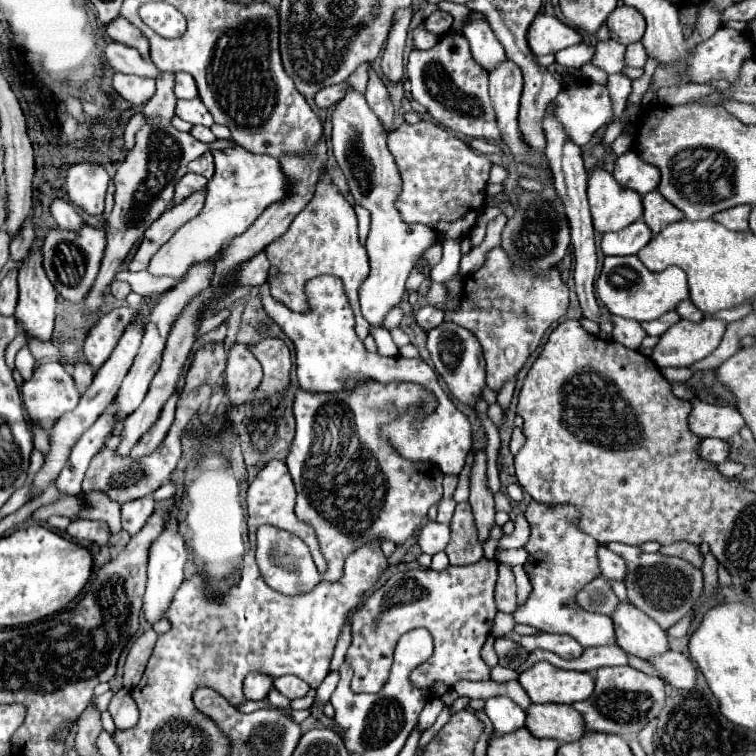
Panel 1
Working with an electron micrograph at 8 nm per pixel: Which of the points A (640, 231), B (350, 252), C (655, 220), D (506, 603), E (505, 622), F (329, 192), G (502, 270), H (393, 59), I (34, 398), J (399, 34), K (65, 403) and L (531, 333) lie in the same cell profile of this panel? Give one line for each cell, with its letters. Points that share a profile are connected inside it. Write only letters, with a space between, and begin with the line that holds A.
A
B F
C
D
E
G L
H J
I K

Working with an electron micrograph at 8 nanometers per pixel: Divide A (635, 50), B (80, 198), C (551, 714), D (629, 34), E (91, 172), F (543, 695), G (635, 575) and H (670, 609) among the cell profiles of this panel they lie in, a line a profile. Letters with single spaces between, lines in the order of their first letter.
A
B E
C
D
F
G H

